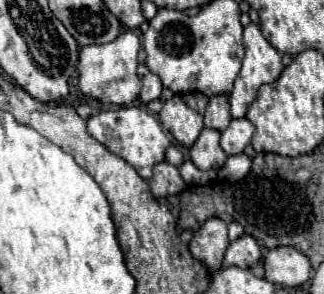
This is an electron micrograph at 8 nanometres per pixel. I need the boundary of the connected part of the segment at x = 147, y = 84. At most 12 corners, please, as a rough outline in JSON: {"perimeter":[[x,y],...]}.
{"perimeter":[[146,65],[138,67],[142,81],[142,103],[158,99],[160,77]]}

